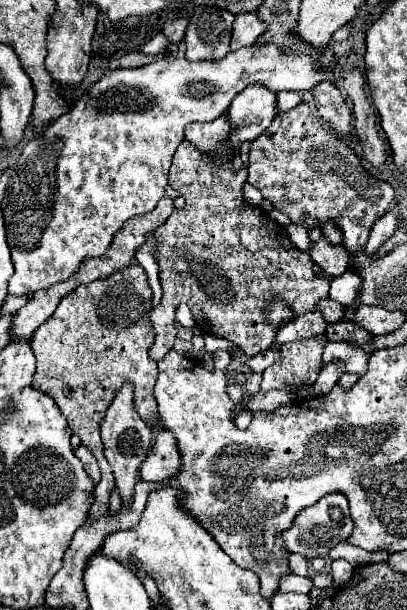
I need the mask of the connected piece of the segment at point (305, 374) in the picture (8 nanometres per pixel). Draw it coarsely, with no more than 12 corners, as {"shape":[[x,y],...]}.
{"shape":[[325,336],[283,344],[261,390],[313,386]]}

